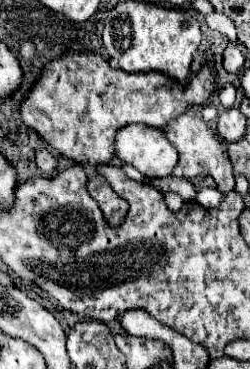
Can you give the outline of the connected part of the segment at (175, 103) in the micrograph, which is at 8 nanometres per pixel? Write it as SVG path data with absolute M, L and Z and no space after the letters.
M69 52L45 64L41 76L21 102L19 112L25 126L35 130L51 148L85 166L85 172L89 174L89 194L99 202L109 224L117 226L127 214L127 202L95 174L97 164L107 164L115 156L115 130L133 122L161 128L183 114L187 106L205 104L217 88L215 84L217 74L209 68L203 68L185 82L185 86L177 86L177 82L169 82L169 78L161 78L161 74L125 74L123 70L109 66L109 62L95 52Z

